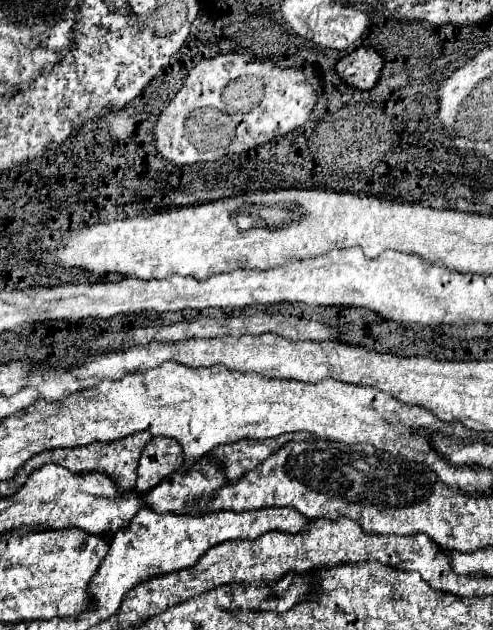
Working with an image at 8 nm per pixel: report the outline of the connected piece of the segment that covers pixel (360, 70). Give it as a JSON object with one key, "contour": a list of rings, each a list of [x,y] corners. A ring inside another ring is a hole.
{"contour":[[[362,46],[344,56],[338,62],[336,72],[350,86],[356,86],[360,90],[372,90],[380,78],[382,68],[384,68],[382,56],[374,48]]]}

